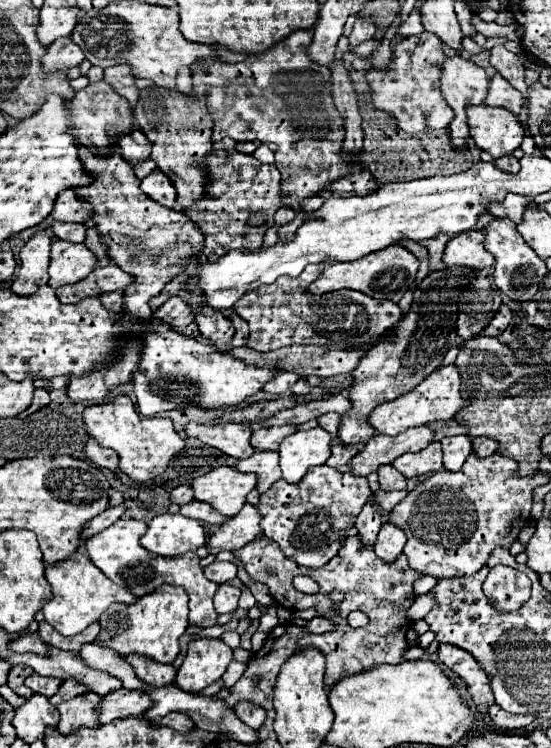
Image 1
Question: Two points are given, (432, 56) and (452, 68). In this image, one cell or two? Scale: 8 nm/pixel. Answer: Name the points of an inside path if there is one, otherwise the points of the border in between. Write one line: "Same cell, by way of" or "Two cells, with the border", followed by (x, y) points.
Two cells, with the border (446, 57), (444, 62), (442, 62), (440, 72), (440, 90), (444, 100), (454, 111), (453, 122), (449, 125), (447, 131)

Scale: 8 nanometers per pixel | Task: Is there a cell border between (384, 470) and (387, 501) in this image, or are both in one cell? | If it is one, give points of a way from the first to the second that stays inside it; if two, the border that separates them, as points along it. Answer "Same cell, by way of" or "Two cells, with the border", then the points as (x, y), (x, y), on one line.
Two cells, with the border (380, 488), (383, 491), (396, 491), (407, 488)

